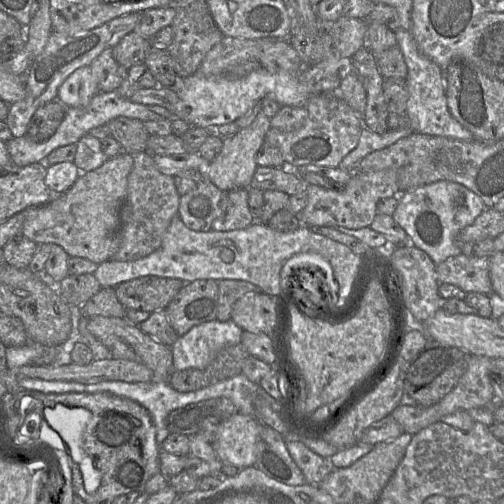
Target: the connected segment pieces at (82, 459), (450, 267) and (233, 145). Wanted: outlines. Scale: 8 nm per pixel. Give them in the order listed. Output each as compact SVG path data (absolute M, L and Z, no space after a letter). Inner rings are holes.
M58 403L54 407L44 407L43 417L62 438L68 456L79 464L85 489L94 493L99 486L100 473L83 449L83 432L91 418L91 412L83 407L67 407Z
M459 253L436 266L438 284L453 284L465 293L493 293L489 257Z
M261 110L251 125L240 129L239 132L232 137L222 138L222 150L218 156L209 163L205 171L205 178L223 192L241 188L249 189L257 168L256 154L264 144L266 134L270 128L270 119L263 110Z

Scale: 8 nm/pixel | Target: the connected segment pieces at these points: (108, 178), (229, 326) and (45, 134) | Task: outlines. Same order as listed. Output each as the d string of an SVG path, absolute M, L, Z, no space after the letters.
M122 152L97 169L80 173L74 184L45 205L27 208L22 235L38 245L57 244L71 256L96 264L107 260L119 247L120 210L127 196L128 176L133 167L131 154Z
M215 319L192 327L186 334L178 337L177 341L170 347L174 370L206 368L223 348L241 343L243 332L231 319L226 322Z
M59 100L41 105L32 116L26 136L34 142L44 142L54 135L62 123L66 107Z

